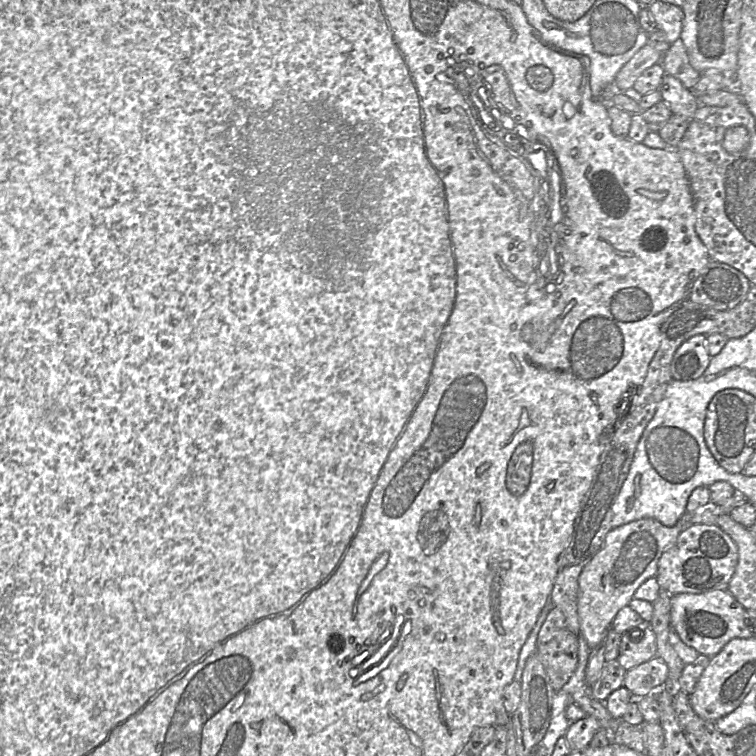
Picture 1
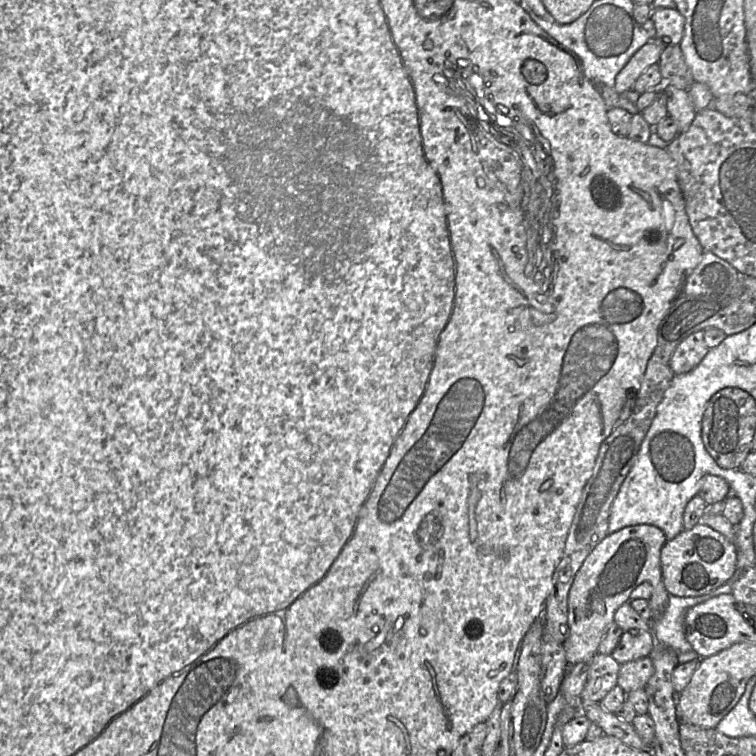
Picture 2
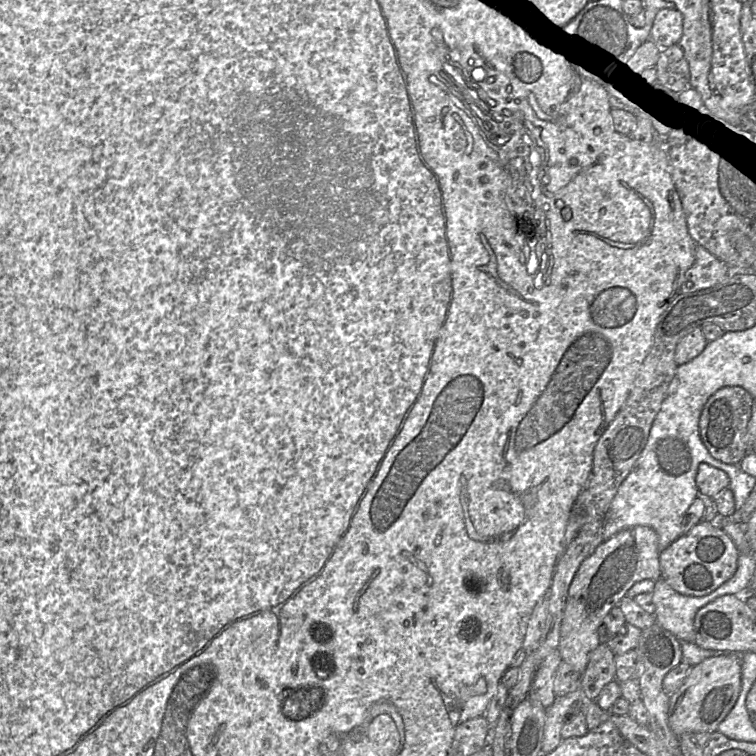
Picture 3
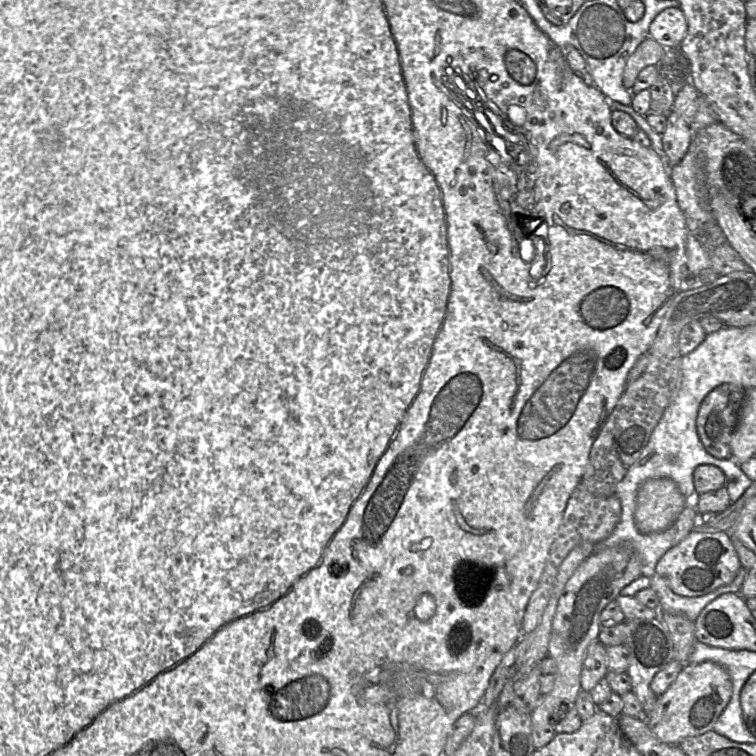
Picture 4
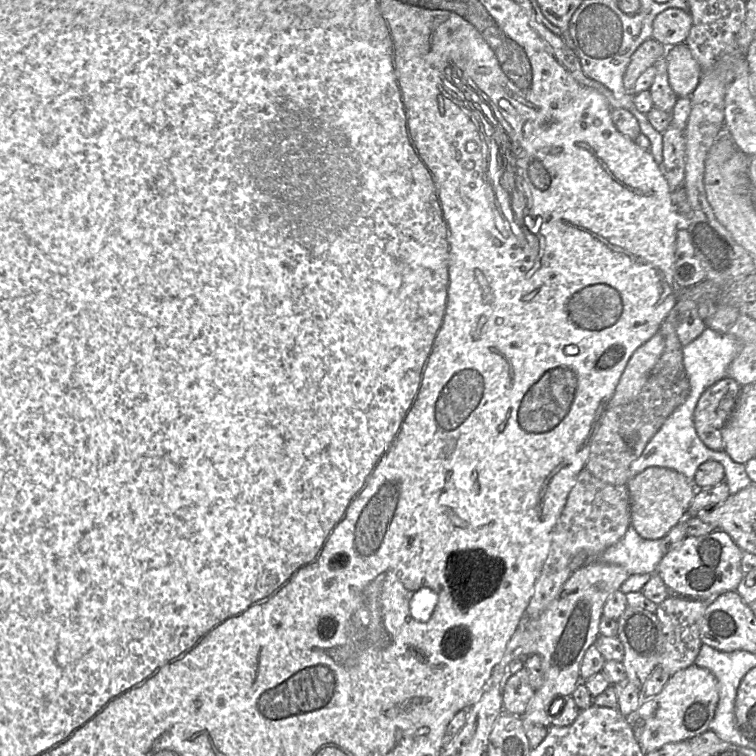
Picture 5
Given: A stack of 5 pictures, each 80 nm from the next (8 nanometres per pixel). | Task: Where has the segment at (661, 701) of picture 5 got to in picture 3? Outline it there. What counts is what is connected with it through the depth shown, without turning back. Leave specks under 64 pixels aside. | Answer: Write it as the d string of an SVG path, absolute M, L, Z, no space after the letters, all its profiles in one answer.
M723 652L692 666L679 689L670 694L669 726L680 737L689 732L717 731L719 724L735 705L742 686L739 653Z

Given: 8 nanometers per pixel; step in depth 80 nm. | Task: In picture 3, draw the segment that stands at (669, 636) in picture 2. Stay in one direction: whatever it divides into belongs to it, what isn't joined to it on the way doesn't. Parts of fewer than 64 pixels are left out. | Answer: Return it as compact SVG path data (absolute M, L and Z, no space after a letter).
M664 578L655 581L653 601L655 604L655 623L671 632L682 643L694 643L697 611L718 598L717 589L708 595L685 596L670 587Z

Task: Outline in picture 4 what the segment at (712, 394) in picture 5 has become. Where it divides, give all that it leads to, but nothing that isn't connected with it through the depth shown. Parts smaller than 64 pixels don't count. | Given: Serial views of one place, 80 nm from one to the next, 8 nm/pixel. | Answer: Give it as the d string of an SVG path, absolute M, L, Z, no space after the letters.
M724 383L709 392L700 404L696 429L706 451L718 459L731 459L731 437L737 427L746 389Z

